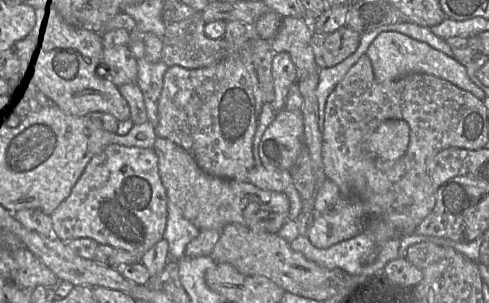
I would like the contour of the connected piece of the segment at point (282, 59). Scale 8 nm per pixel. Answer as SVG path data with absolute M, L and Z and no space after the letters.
M287 52L274 54L272 60L272 78L275 98L271 103L271 107L277 113L285 107L285 100L291 85L297 83L297 69Z

